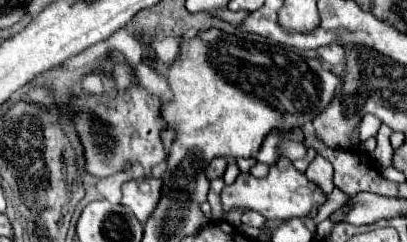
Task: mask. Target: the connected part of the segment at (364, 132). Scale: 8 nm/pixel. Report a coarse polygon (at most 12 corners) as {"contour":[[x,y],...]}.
{"contour":[[365,115],[359,127],[361,141],[373,137],[381,121]]}

